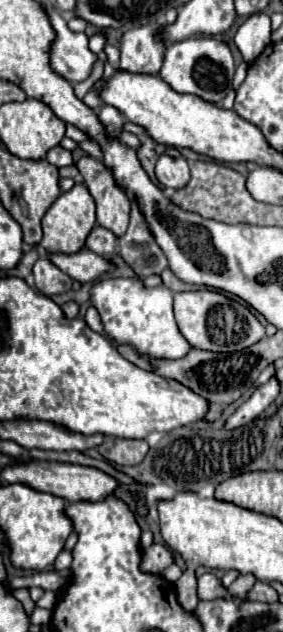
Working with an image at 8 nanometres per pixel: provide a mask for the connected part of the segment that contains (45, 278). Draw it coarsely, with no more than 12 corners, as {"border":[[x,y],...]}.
{"border":[[47,256],[35,262],[35,286],[49,296],[71,290],[73,280]]}

